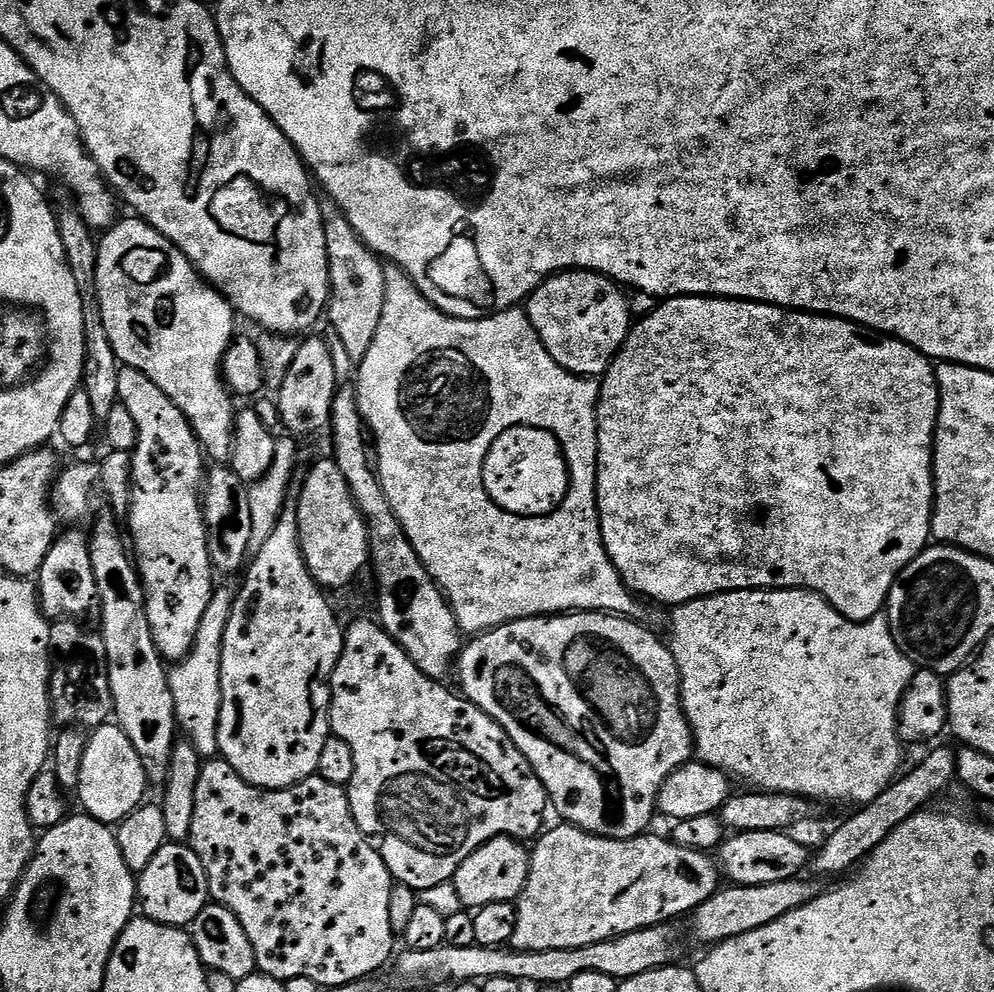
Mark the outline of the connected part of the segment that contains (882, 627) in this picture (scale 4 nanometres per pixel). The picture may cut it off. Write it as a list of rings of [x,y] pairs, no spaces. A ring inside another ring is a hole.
[[[773,588],[750,592],[720,592],[717,596],[704,596],[671,609],[672,640],[670,647],[674,662],[680,667],[680,701],[692,728],[694,756],[699,763],[710,764],[727,772],[737,781],[745,780],[748,786],[771,794],[784,793],[787,796],[802,796],[809,801],[841,800],[851,806],[869,804],[882,794],[901,775],[900,763],[906,760],[906,752],[900,741],[897,716],[903,702],[904,692],[910,686],[917,665],[912,663],[898,646],[883,615],[869,620],[847,620],[830,602],[816,592],[806,588]]]

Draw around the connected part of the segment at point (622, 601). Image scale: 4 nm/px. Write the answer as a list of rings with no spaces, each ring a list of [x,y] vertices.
[[[385,267],[384,277],[386,302],[382,306],[382,322],[378,322],[378,334],[374,334],[374,342],[370,345],[372,420],[380,424],[378,475],[384,485],[386,498],[404,528],[406,538],[452,605],[452,613],[456,615],[461,633],[479,634],[531,616],[569,612],[607,612],[635,617],[637,597],[621,580],[620,571],[608,557],[600,533],[600,511],[596,505],[596,404],[600,400],[600,380],[576,376],[558,366],[558,362],[550,358],[546,346],[538,338],[523,307],[486,314],[481,320],[459,320],[434,307],[401,268]]]

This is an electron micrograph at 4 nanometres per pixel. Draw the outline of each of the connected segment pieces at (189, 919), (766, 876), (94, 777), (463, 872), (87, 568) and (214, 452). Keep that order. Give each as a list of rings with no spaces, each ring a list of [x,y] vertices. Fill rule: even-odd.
[[[166,842],[150,861],[150,866],[138,874],[138,904],[149,920],[171,928],[191,926],[210,902],[208,875],[198,862],[191,846],[184,842]]]
[[[787,831],[741,832],[732,834],[721,843],[718,849],[718,864],[723,875],[728,876],[733,885],[767,886],[774,882],[786,882],[801,875],[803,868],[810,864],[807,852]]]
[[[101,724],[89,735],[86,754],[82,754],[82,774],[78,789],[80,804],[84,807],[81,809],[87,815],[109,826],[119,825],[121,820],[145,803],[144,791],[149,791],[149,788],[142,758],[138,758],[138,750],[134,750],[130,738],[126,738],[119,724]]]
[[[498,835],[478,850],[474,850],[474,854],[470,854],[470,858],[466,858],[462,866],[458,866],[454,877],[461,905],[465,909],[475,910],[482,906],[490,906],[490,902],[510,904],[519,901],[528,881],[529,859],[529,849],[511,836]]]
[[[72,526],[69,532],[61,531],[46,554],[38,573],[38,599],[40,610],[49,621],[74,620],[88,622],[97,615],[100,606],[98,586],[94,582],[94,566],[90,562],[88,536]]]
[[[121,219],[119,222],[113,223],[112,227],[101,235],[104,237],[99,237],[98,247],[96,249],[98,298],[101,300],[102,321],[105,322],[106,333],[109,334],[113,352],[121,365],[133,368],[134,370],[142,370],[142,374],[146,374],[146,378],[150,378],[150,382],[154,382],[154,386],[158,386],[158,390],[162,390],[162,394],[166,394],[166,398],[170,398],[170,402],[174,402],[174,406],[178,406],[178,410],[182,410],[182,414],[186,414],[186,418],[190,422],[194,434],[200,440],[201,448],[204,449],[207,457],[211,461],[227,461],[232,454],[232,434],[236,426],[238,408],[232,405],[232,403],[234,403],[234,397],[232,393],[228,391],[228,386],[224,382],[222,365],[226,350],[234,339],[234,309],[232,305],[228,303],[228,299],[220,292],[217,292],[216,289],[213,288],[211,284],[207,283],[204,277],[197,272],[196,267],[186,258],[186,254],[182,254],[182,250],[178,250],[178,246],[174,246],[158,230],[154,230],[151,226],[145,224],[143,219],[131,219],[132,220],[124,221]]]

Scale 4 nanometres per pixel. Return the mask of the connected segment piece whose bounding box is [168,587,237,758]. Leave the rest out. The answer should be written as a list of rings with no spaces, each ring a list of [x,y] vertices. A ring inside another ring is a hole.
[[[217,587],[210,598],[210,606],[206,606],[206,614],[198,626],[198,638],[192,648],[192,652],[179,661],[169,671],[168,681],[170,690],[174,694],[174,706],[176,707],[176,723],[179,731],[187,739],[192,741],[192,745],[200,751],[201,757],[212,758],[218,752],[218,718],[220,717],[220,667],[222,666],[222,646],[226,638],[226,622],[230,622],[232,607],[236,601],[237,589]]]

